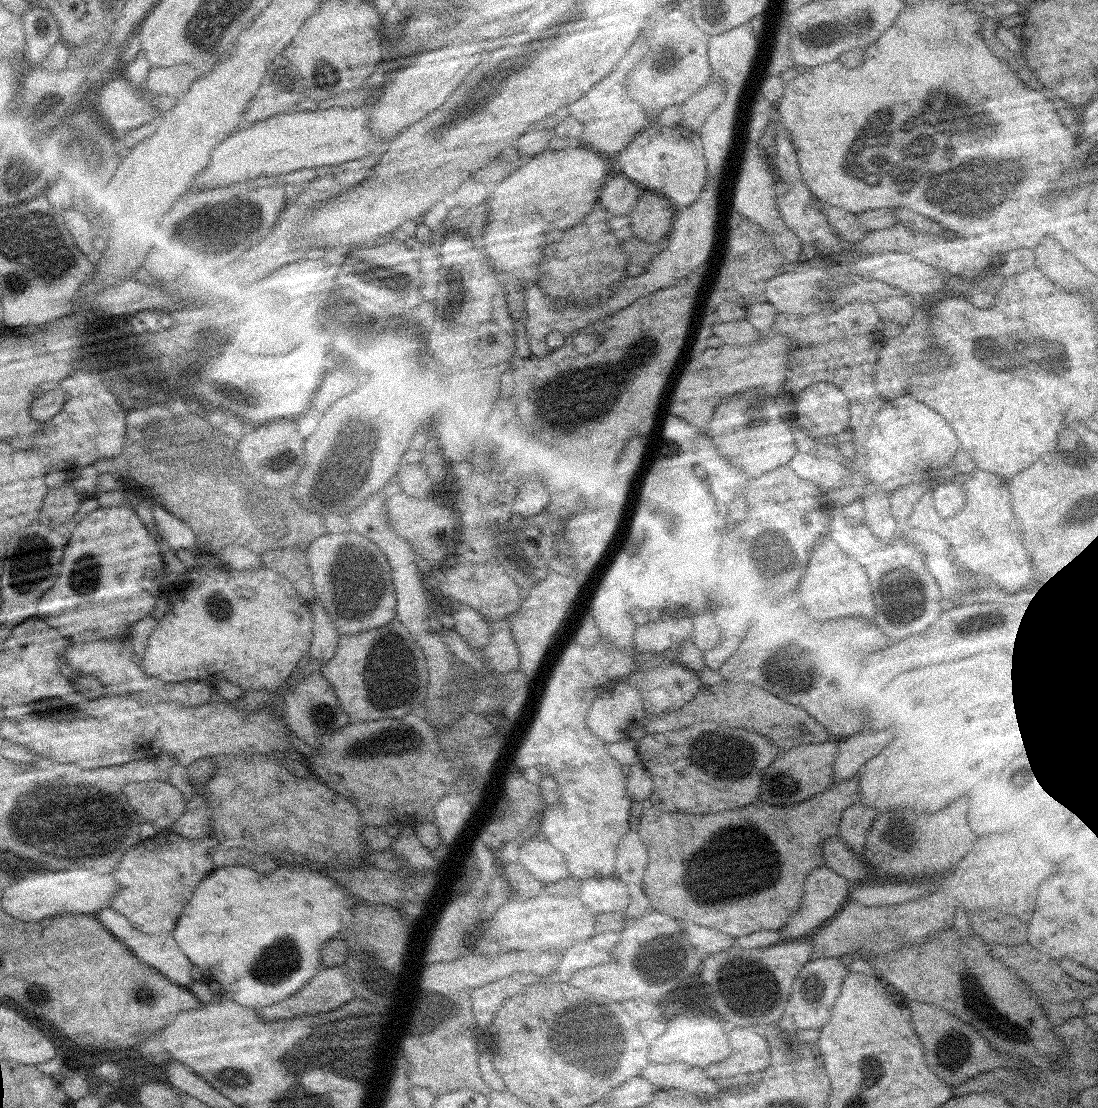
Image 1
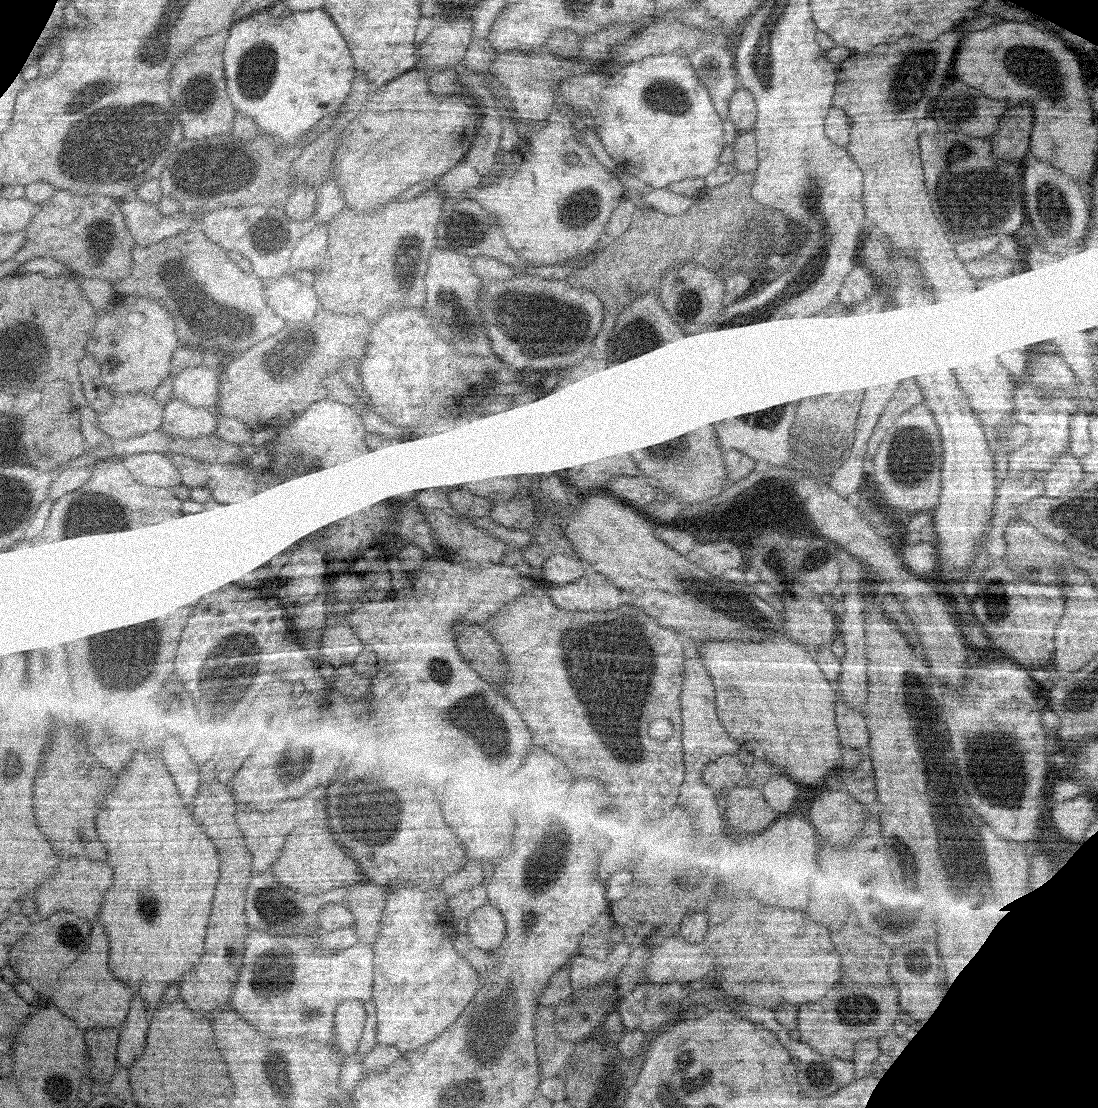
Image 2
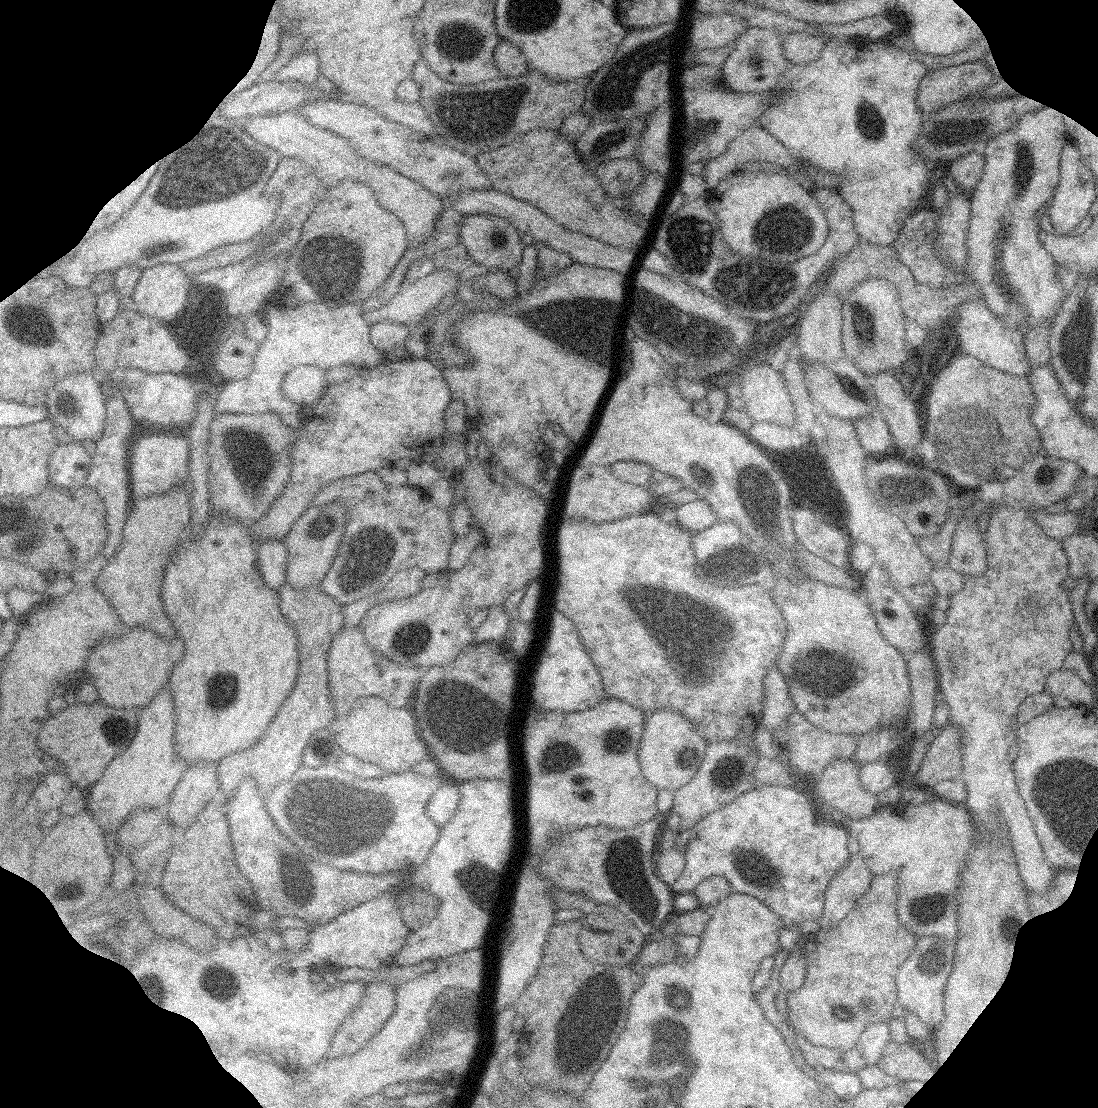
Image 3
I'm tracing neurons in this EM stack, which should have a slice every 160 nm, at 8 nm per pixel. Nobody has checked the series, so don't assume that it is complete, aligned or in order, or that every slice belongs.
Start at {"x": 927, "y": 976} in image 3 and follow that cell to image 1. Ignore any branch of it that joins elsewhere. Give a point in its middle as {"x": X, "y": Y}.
{"x": 726, "y": 0}

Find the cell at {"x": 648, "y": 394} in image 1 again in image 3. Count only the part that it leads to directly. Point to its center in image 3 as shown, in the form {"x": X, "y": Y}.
{"x": 663, "y": 638}

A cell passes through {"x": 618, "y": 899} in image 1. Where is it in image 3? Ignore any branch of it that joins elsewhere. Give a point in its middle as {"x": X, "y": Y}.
{"x": 301, "y": 334}

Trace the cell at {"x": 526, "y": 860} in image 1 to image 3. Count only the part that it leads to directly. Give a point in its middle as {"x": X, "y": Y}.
{"x": 412, "y": 301}

